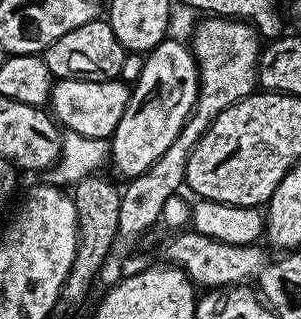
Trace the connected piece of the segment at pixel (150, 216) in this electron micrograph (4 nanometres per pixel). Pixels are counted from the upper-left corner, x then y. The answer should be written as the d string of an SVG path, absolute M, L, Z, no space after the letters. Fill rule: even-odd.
M204 16L201 18L204 19L197 24L196 31L192 34L192 42L190 41L192 55L196 57L196 70L200 74L200 91L196 97L196 109L186 120L182 132L174 140L174 144L170 144L170 148L166 148L166 152L162 152L162 156L158 156L158 160L154 160L154 164L150 164L147 172L140 174L136 178L127 179L126 185L128 187L123 187L120 195L116 243L112 245L112 250L108 254L108 259L102 264L98 277L99 285L104 285L104 288L115 286L121 278L125 277L126 270L123 270L123 258L128 254L128 246L134 245L136 237L150 229L159 220L160 213L164 210L164 205L179 192L180 186L182 190L185 185L184 177L186 176L188 157L194 148L194 144L198 144L198 140L206 132L206 128L210 128L210 124L226 108L230 108L230 104L242 100L247 94L253 93L257 89L256 69L260 67L262 39L255 28L239 18L226 18L223 16Z

